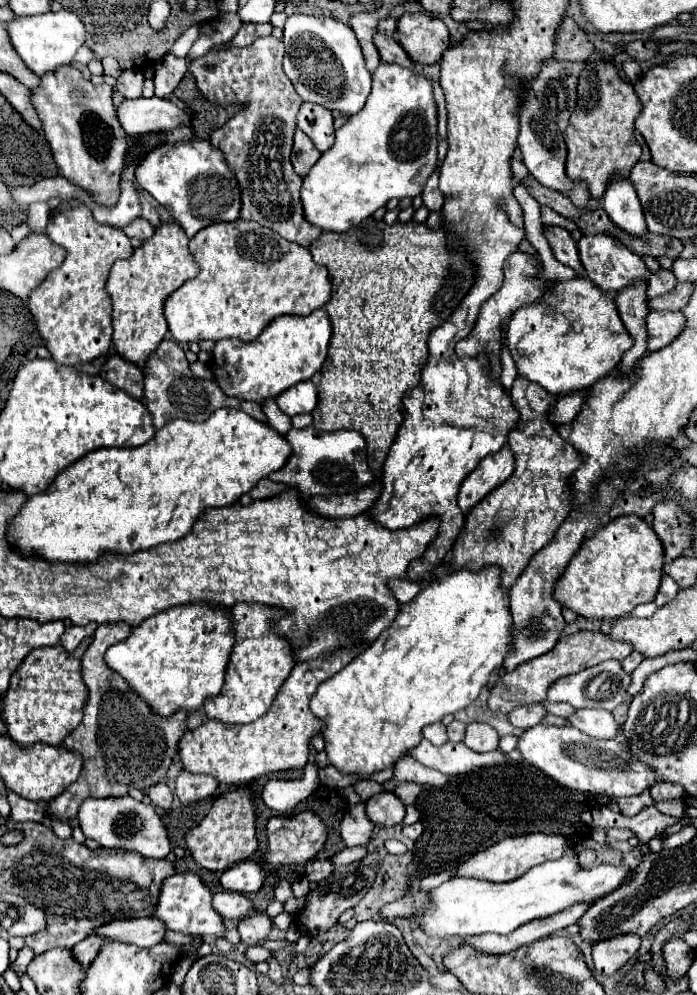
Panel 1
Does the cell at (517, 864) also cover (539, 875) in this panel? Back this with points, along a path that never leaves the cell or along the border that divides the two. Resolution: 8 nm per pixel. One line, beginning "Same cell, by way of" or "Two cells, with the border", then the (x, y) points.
Two cells, with the border (454, 877), (473, 878), (496, 884), (512, 882), (512, 880), (523, 876), (530, 868), (542, 862), (557, 859), (571, 845)

